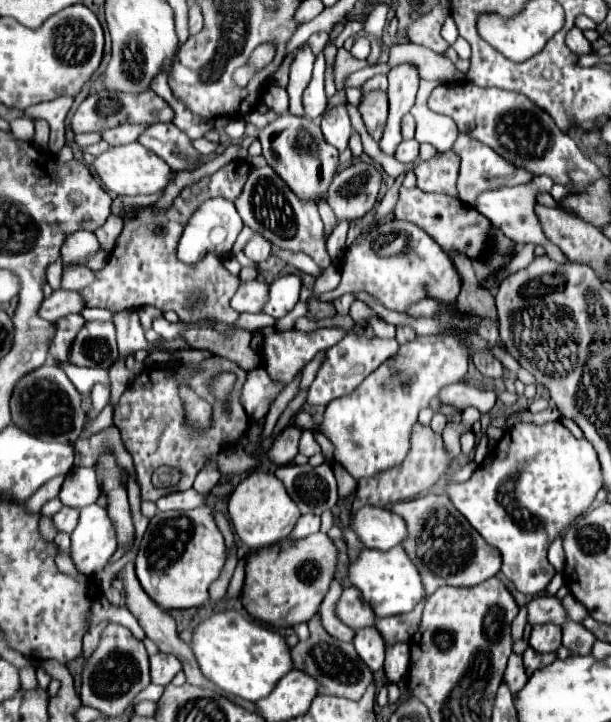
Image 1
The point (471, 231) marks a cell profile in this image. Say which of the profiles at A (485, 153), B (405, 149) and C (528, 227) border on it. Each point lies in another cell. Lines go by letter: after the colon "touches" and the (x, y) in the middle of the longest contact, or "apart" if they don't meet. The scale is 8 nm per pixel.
A: touches (464, 201)
B: apart
C: touches (481, 214)

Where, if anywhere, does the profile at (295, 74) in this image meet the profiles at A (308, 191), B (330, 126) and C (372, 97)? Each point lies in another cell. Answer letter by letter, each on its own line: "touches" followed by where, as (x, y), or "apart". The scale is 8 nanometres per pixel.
A: touches (294, 114)
B: apart
C: apart

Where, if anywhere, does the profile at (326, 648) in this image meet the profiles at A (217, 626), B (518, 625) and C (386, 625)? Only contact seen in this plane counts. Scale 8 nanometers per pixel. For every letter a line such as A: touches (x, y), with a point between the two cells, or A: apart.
A: touches (290, 658)
B: apart
C: apart

